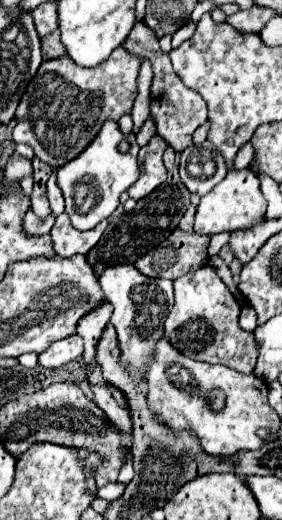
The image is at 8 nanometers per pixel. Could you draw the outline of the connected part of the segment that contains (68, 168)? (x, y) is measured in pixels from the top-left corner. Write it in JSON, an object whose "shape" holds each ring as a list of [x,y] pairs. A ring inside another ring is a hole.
{"shape":[[[106,121],[98,137],[82,151],[74,161],[66,163],[64,167],[56,169],[58,175],[58,185],[64,193],[66,199],[66,213],[70,217],[72,227],[80,231],[88,231],[96,227],[100,221],[108,219],[114,209],[118,207],[118,197],[140,177],[140,167],[138,167],[138,143],[132,141],[132,135],[122,135],[120,127],[116,121]],[[126,139],[130,143],[130,149],[126,153],[118,151],[120,141]]]}

